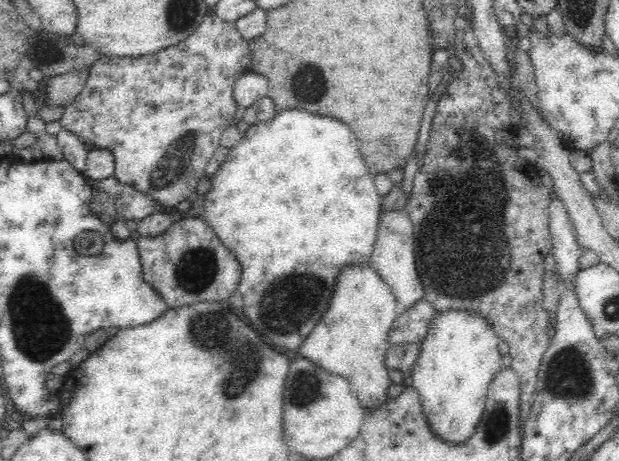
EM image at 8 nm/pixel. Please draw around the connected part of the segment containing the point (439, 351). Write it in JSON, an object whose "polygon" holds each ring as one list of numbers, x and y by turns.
{"polygon":[[445,309,435,311,431,317,431,326,422,338,419,352,411,368,412,387,419,393,419,400,431,429,439,437,462,443,475,430,483,412,489,385,494,376,502,369,502,356,499,353,499,337,487,320,475,311,463,309]]}

